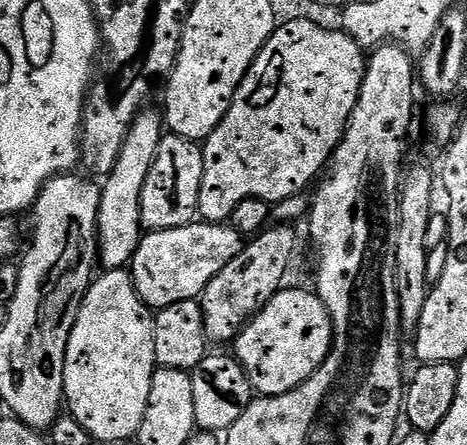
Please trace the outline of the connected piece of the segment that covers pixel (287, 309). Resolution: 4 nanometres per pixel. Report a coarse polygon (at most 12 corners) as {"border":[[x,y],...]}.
{"border":[[286,287],[232,342],[251,390],[275,397],[324,363],[334,325]]}

